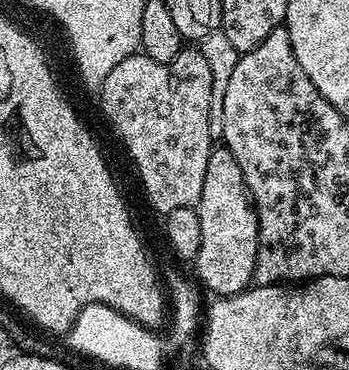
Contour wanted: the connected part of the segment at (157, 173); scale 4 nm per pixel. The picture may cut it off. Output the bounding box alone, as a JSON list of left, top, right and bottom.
[98,49,214,213]

